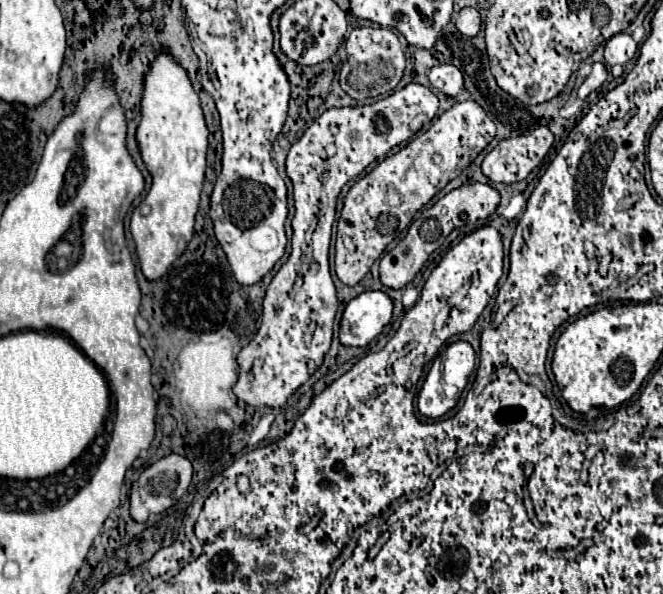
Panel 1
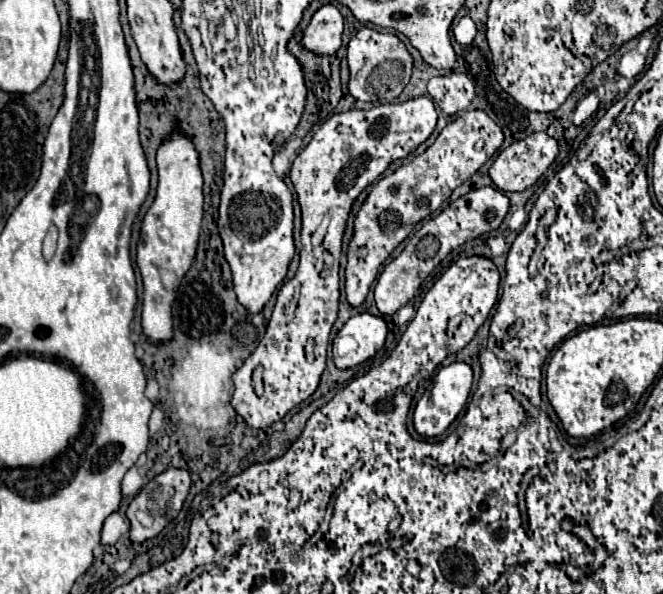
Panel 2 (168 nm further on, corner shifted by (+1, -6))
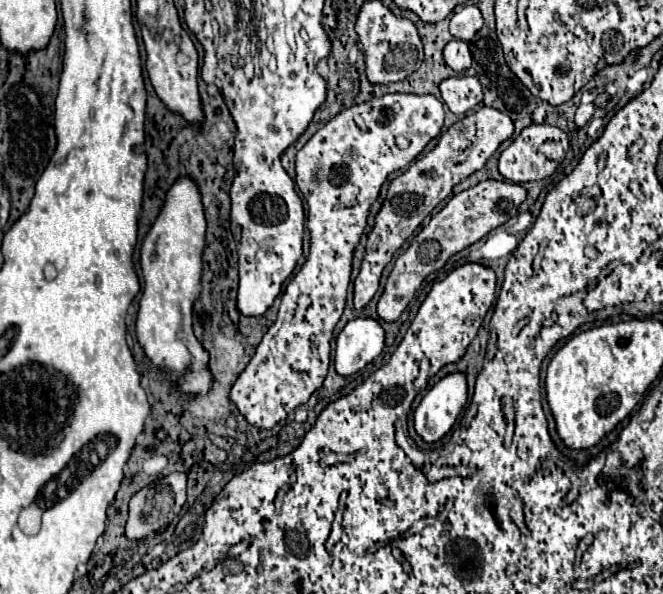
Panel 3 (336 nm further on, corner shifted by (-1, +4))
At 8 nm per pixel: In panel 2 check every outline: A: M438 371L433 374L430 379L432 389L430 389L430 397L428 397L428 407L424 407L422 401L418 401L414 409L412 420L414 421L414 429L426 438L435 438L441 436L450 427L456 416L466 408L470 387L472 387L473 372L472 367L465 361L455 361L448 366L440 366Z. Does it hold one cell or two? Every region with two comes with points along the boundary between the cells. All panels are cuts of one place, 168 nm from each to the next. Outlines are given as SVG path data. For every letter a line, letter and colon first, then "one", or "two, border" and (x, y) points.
A: one

